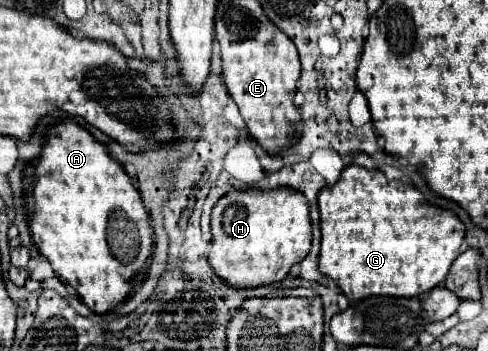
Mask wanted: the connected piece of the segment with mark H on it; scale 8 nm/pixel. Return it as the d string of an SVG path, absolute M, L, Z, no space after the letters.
M232 189L220 197L210 217L212 247L208 261L216 275L232 287L260 287L280 281L294 263L300 263L312 243L308 201L296 189Z

